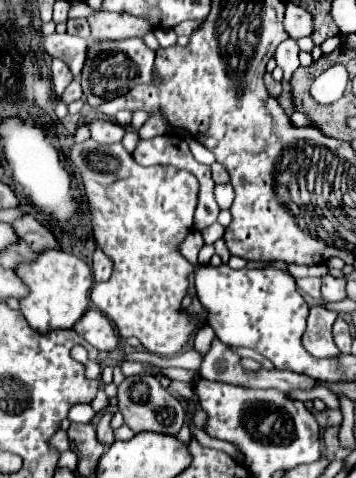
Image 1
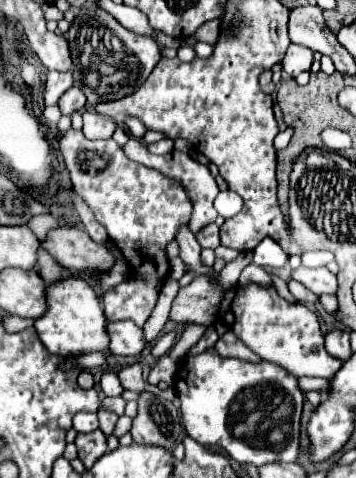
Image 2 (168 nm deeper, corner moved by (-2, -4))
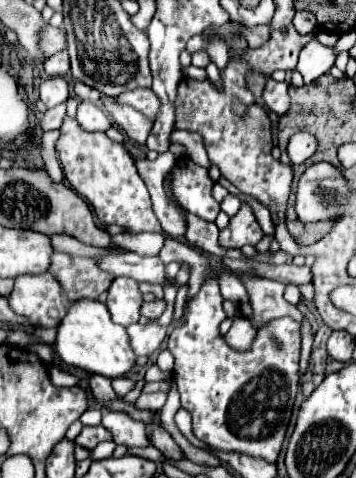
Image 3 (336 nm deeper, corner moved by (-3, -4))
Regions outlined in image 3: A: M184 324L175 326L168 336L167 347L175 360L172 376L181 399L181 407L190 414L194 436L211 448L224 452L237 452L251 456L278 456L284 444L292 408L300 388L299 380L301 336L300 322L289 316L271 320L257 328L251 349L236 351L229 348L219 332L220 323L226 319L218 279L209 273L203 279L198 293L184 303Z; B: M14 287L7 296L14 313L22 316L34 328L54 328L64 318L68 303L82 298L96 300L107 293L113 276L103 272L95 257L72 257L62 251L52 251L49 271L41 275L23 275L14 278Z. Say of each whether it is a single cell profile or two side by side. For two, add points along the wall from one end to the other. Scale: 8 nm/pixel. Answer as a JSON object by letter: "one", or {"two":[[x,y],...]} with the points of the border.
{"A":"one","B":{"two":[[49,270],[49,273],[59,284],[64,298],[68,302]]}}

